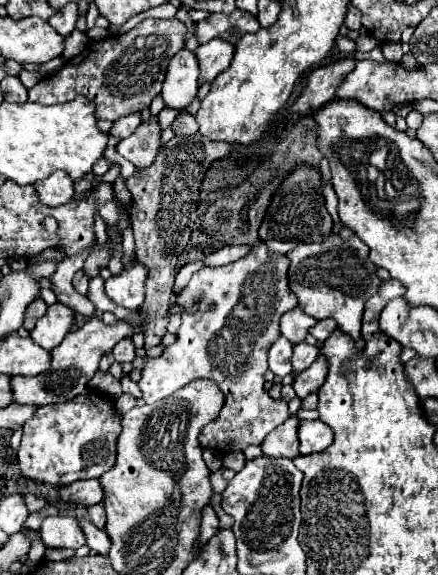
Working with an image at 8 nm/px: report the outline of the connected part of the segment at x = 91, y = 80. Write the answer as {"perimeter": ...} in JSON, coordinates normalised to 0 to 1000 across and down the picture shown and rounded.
{"perimeter":[[[329,33],[283,61],[251,61],[233,71],[205,71],[196,85],[146,110],[146,117],[110,134],[96,134],[64,155],[64,176],[123,183],[151,179],[174,165],[192,165],[219,179],[224,207],[269,210],[288,200],[324,197],[347,172],[365,165],[379,117],[388,103],[420,82],[425,47],[397,33]]]}

